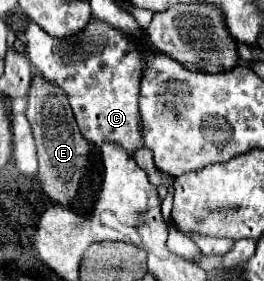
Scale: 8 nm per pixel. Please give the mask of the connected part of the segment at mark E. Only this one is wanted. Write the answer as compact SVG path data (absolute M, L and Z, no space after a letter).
M34 77L28 93L26 117L32 125L38 147L38 181L50 199L54 199L62 207L70 207L72 199L78 195L84 175L92 171L92 151L88 141L78 131L78 125L72 117L72 109L68 105L68 97L64 97L60 89L56 89L56 85L44 85L40 77Z

